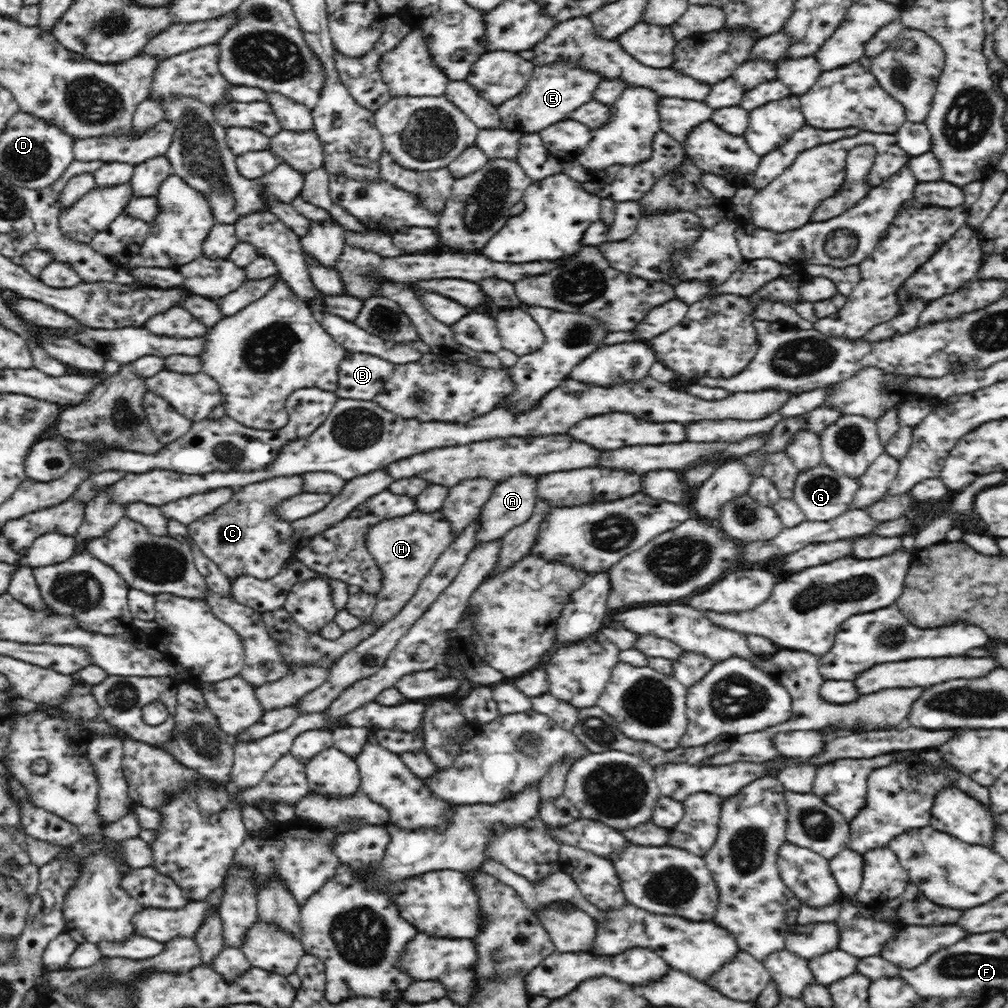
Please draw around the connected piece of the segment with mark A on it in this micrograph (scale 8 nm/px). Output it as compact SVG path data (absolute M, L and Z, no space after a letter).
M523 473L512 476L494 487L490 498L484 503L479 514L480 526L476 533L476 545L501 539L514 526L524 524L532 516L537 502L535 497L537 495L537 480L538 477Z

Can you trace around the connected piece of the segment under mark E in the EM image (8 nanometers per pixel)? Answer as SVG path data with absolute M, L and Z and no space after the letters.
M558 60L554 64L536 66L520 94L498 107L502 129L506 131L519 129L523 133L538 133L545 130L548 126L569 118L576 108L593 100L593 92L602 80L600 74L585 68L576 60Z

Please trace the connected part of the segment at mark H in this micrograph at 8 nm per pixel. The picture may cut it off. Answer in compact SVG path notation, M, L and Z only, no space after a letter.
M441 508L434 512L414 511L406 516L383 520L368 528L364 541L377 567L382 571L382 592L376 594L377 604L368 620L373 622L376 630L388 624L404 608L404 604L408 604L420 582L428 576L440 554L452 544L456 536Z

